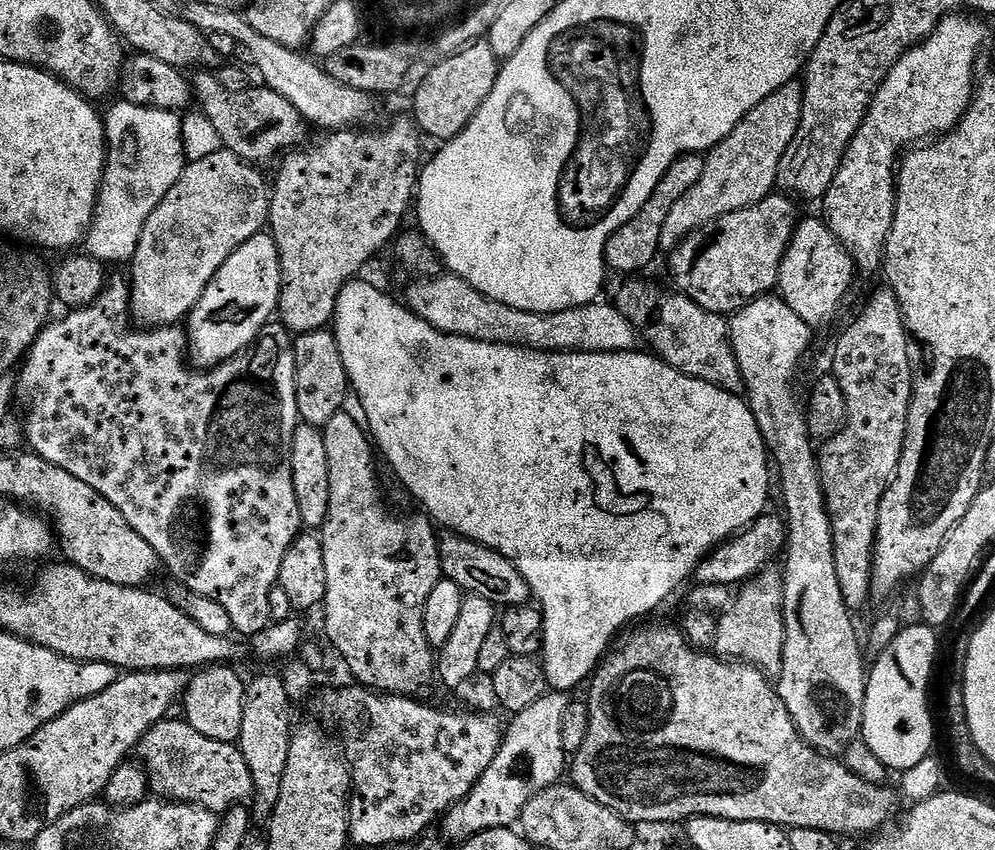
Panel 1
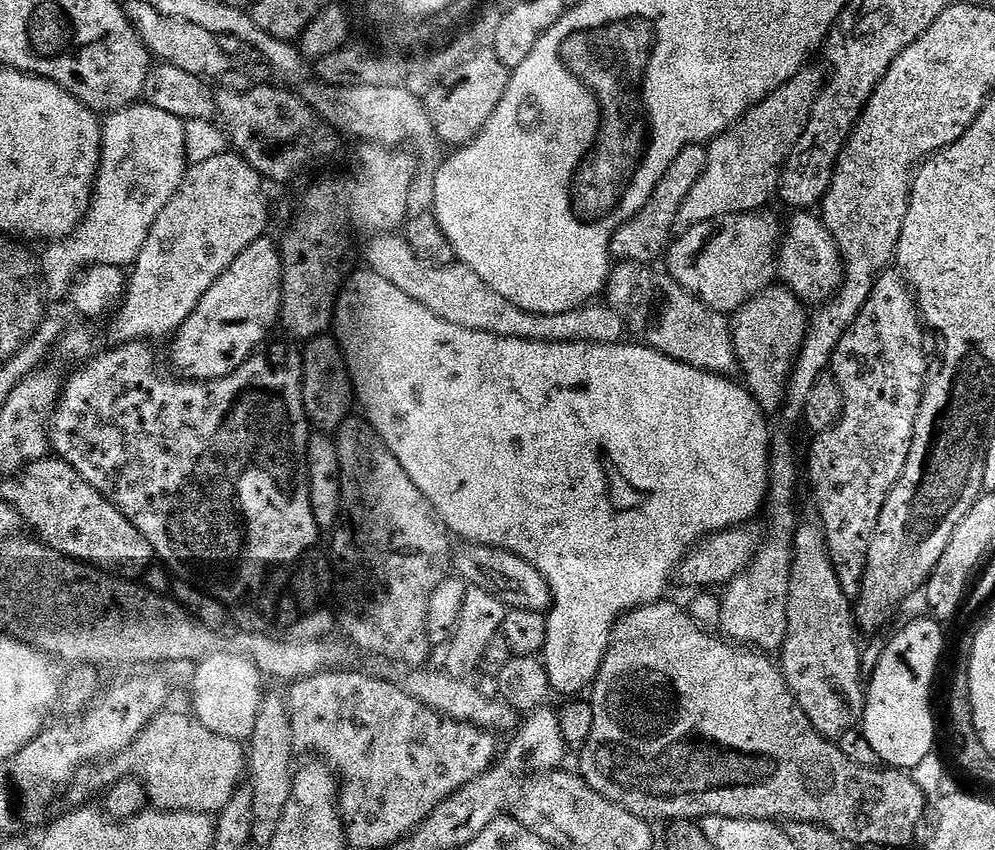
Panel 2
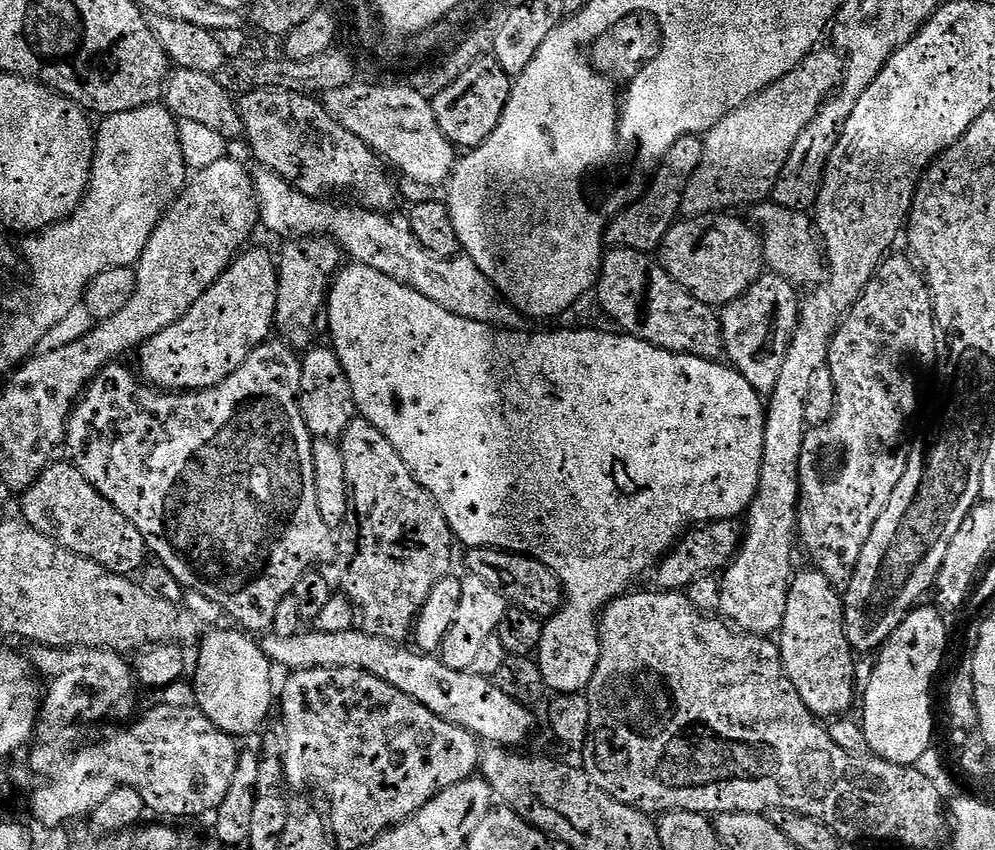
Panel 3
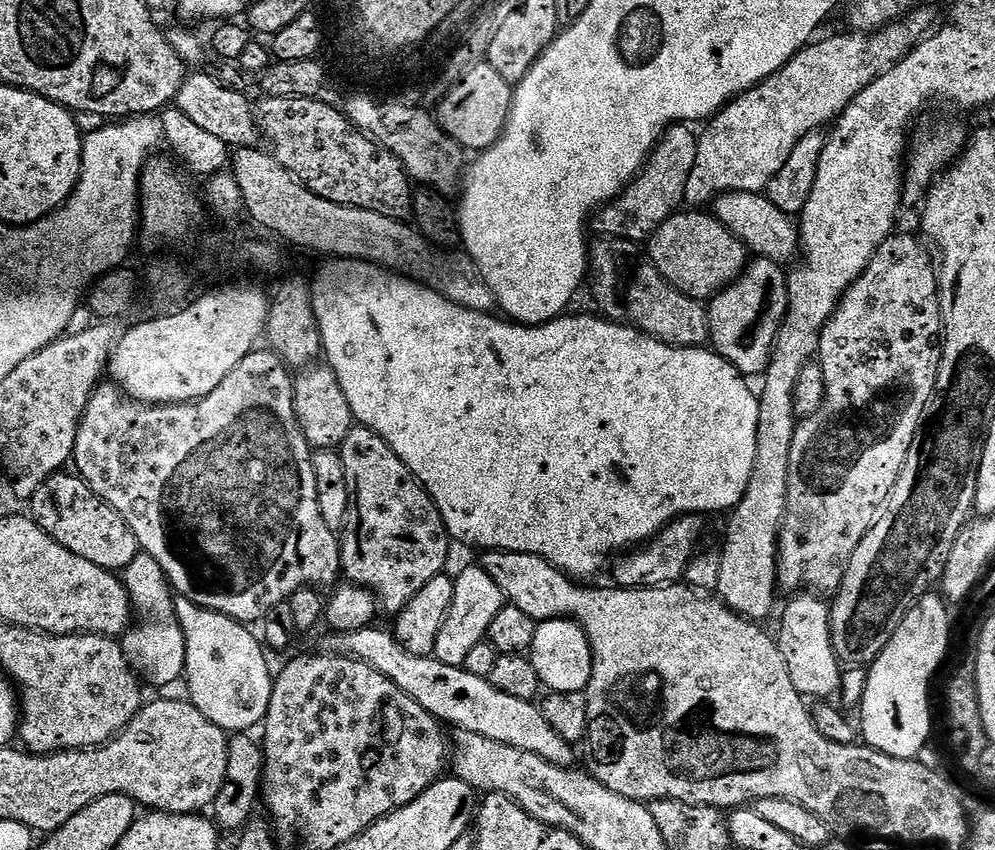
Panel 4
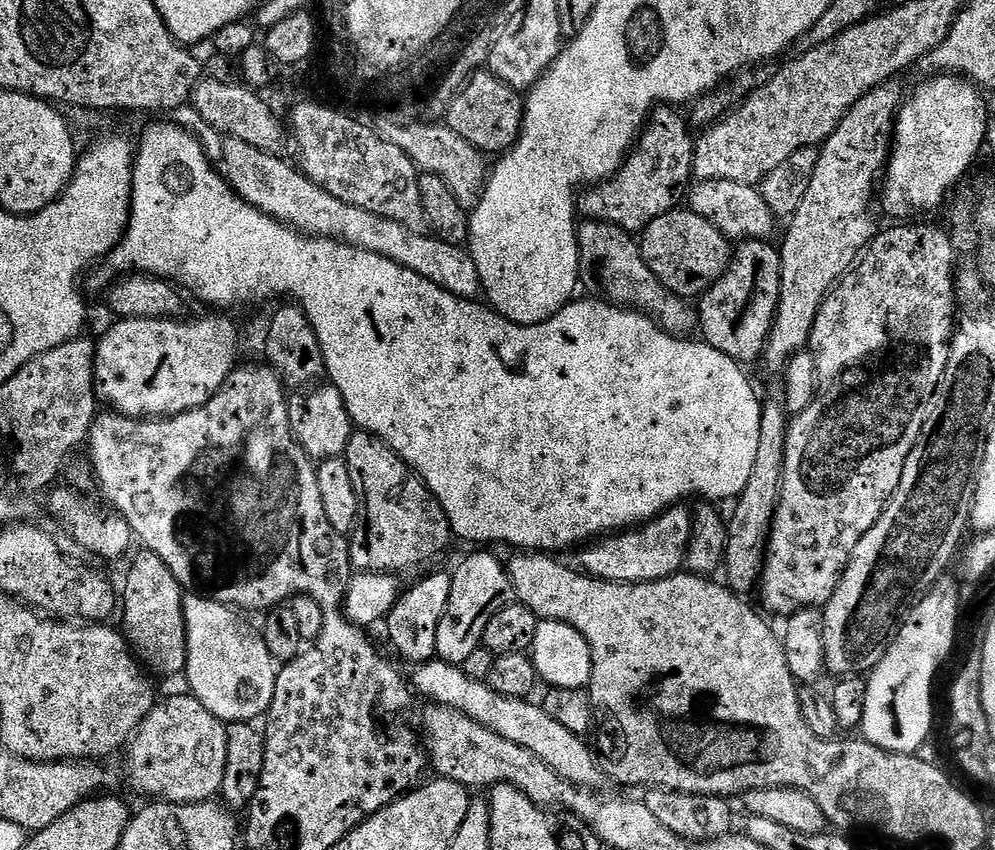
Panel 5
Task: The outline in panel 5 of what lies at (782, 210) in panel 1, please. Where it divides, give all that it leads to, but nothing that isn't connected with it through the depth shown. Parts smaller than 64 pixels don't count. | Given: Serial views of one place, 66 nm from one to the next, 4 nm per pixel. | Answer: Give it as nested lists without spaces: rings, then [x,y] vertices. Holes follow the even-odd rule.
[[[677,210],[662,214],[662,218],[656,218],[654,222],[650,222],[648,228],[639,233],[638,243],[642,258],[650,266],[650,270],[654,270],[654,274],[668,287],[669,292],[685,298],[699,298],[705,292],[709,292],[724,277],[728,267],[732,265],[734,255],[734,248],[729,239],[710,221],[691,210]]]

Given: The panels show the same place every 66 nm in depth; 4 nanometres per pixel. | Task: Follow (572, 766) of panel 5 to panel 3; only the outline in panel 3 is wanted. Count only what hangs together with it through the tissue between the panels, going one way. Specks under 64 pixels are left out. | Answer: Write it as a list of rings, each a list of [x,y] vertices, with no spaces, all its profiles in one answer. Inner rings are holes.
[[[355,627],[350,630],[342,630],[342,634],[326,634],[315,630],[301,631],[299,635],[282,638],[273,634],[265,635],[259,641],[262,649],[277,669],[288,668],[289,673],[310,670],[311,668],[353,668],[374,674],[374,678],[382,678],[382,682],[390,682],[394,690],[402,690],[414,702],[418,702],[421,708],[438,714],[446,722],[450,722],[459,728],[465,728],[467,732],[475,734],[477,740],[488,746],[499,746],[509,750],[519,749],[519,744],[528,740],[528,735],[536,728],[536,720],[532,717],[533,709],[526,704],[514,702],[510,694],[502,694],[502,690],[491,679],[478,677],[474,673],[450,670],[435,655],[425,654],[415,647],[401,646],[397,641],[378,638],[374,634]]]

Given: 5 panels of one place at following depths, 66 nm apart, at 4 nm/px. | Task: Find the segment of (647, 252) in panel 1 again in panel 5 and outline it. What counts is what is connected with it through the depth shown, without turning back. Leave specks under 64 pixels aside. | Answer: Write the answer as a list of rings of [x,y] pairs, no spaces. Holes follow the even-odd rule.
[[[660,106],[651,113],[650,123],[620,171],[611,180],[589,187],[579,197],[581,217],[613,224],[629,234],[639,234],[650,222],[662,218],[662,214],[681,207],[680,199],[683,201],[686,196],[684,187],[693,179],[694,136],[688,133],[689,121],[685,117],[684,121],[676,112],[679,111],[675,107]]]

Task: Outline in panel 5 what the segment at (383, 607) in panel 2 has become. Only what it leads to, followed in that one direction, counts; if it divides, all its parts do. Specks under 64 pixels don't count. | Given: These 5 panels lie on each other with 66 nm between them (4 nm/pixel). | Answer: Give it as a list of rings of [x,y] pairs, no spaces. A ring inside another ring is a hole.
[[[353,431],[342,459],[344,459],[346,466],[350,470],[350,482],[354,482],[354,494],[358,494],[358,518],[356,519],[355,526],[352,527],[350,539],[348,540],[348,558],[351,560],[352,567],[356,572],[381,572],[383,574],[405,574],[404,572],[412,572],[415,568],[420,568],[423,564],[430,563],[435,556],[442,555],[447,550],[448,543],[453,543],[452,527],[442,510],[442,506],[432,497],[432,492],[425,486],[423,480],[383,440],[379,440],[376,436],[371,436],[369,432]]]

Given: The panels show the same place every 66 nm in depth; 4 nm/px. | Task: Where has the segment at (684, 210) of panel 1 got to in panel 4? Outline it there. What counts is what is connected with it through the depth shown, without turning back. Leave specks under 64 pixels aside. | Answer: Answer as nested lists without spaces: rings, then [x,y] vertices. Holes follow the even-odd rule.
[[[917,6],[901,20],[893,20],[879,32],[865,34],[853,31],[852,36],[836,36],[833,40],[824,40],[821,44],[812,42],[807,45],[782,70],[778,70],[770,79],[764,80],[757,88],[751,88],[743,96],[737,96],[731,104],[721,108],[712,117],[708,128],[698,136],[698,158],[694,158],[694,170],[684,191],[685,201],[692,206],[704,206],[704,203],[715,201],[717,197],[730,192],[763,193],[768,183],[786,166],[786,158],[794,154],[794,146],[812,132],[827,129],[848,109],[849,102],[873,80],[888,72],[898,62],[906,58],[912,49],[932,35],[938,19],[928,8]]]

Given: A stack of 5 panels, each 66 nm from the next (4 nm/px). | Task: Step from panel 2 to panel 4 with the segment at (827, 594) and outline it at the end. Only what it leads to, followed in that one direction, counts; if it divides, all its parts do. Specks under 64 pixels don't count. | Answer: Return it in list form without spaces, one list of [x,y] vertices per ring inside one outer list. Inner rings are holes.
[[[796,594],[784,608],[778,641],[789,667],[790,679],[801,695],[812,702],[828,702],[840,690],[842,665],[832,645],[832,614],[816,594]]]

